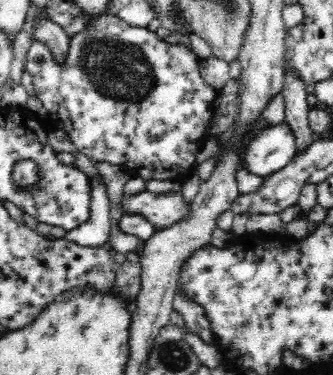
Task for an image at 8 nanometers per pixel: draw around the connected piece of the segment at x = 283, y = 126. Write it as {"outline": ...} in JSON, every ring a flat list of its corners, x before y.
{"outline":[[286,121,264,128,258,136,246,145,244,167,248,171,266,177,287,163,296,155,296,137]]}

